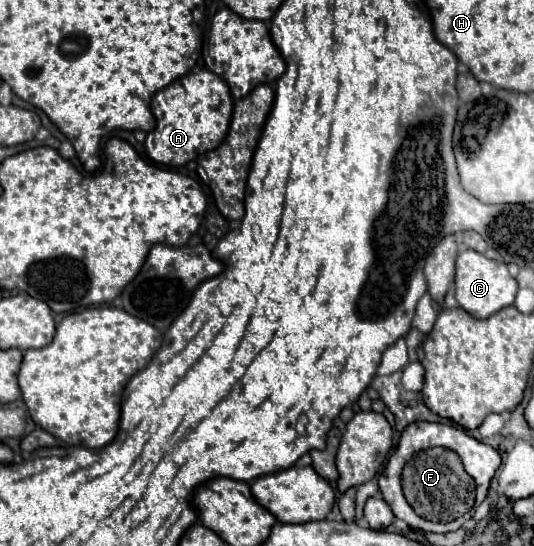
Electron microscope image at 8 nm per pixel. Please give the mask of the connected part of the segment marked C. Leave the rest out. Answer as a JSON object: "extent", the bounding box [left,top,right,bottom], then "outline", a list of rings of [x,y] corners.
{"extent":[454,249,518,319],"outline":[[[468,249],[468,251],[462,251],[456,259],[454,289],[456,289],[456,301],[460,303],[462,309],[466,309],[470,315],[474,315],[478,319],[486,319],[486,317],[494,315],[496,311],[500,311],[502,307],[508,307],[514,303],[518,283],[508,273],[508,267],[504,263],[488,259],[482,253]]]}

